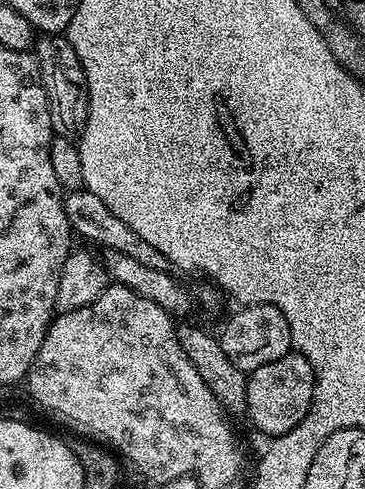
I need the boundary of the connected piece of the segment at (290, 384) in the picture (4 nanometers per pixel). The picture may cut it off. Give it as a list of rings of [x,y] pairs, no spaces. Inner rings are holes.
[[[292,351],[281,359],[273,359],[273,363],[265,363],[257,367],[249,374],[247,379],[247,412],[246,416],[267,436],[267,439],[274,439],[293,431],[301,419],[311,412],[311,405],[315,402],[315,368],[298,353]]]

